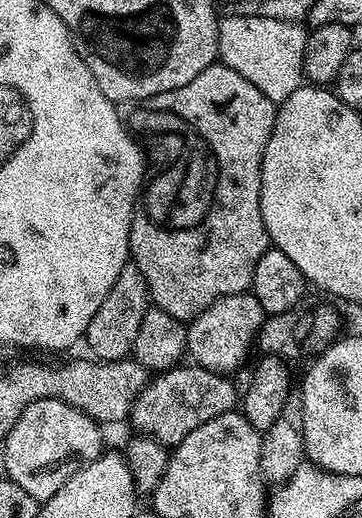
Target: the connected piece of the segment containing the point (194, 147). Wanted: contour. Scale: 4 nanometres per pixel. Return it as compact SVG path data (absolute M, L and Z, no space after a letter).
M220 64L203 68L203 72L199 72L195 80L183 84L183 88L175 88L171 92L159 92L155 96L124 107L123 118L130 131L146 147L149 145L151 149L157 150L162 164L169 166L166 170L159 171L153 179L152 177L148 179L139 198L139 208L133 211L133 223L129 233L129 257L137 265L139 272L143 272L143 280L147 280L149 301L163 312L167 312L167 316L175 316L180 322L188 324L198 318L211 304L215 304L215 300L232 294L244 294L252 287L255 264L259 264L259 256L263 256L263 252L271 248L269 233L263 224L261 211L261 169L263 168L263 152L267 148L267 140L271 140L271 128L275 128L276 115L275 103L267 96L263 96L263 92L259 92L259 88L251 84L251 80L243 80L239 72Z

